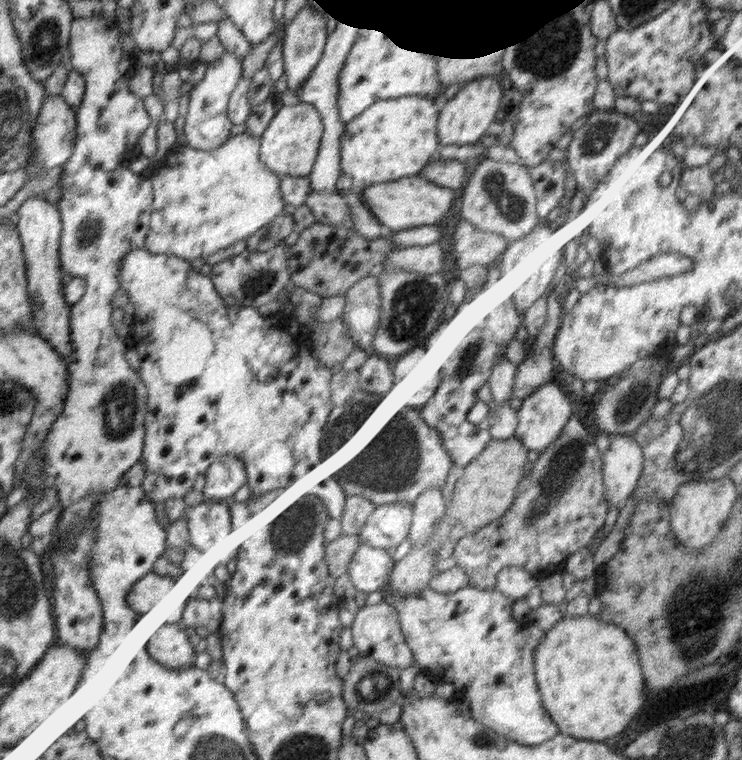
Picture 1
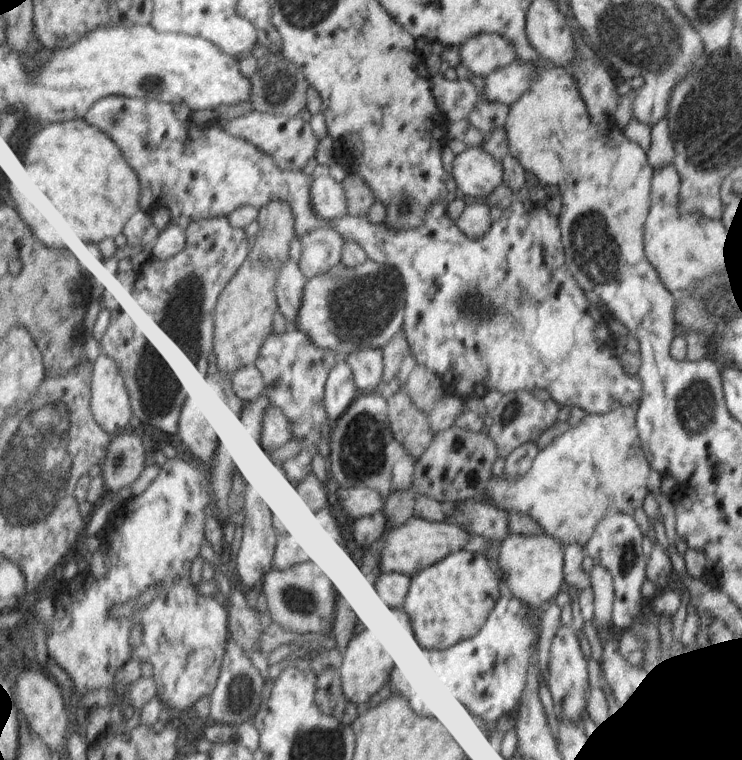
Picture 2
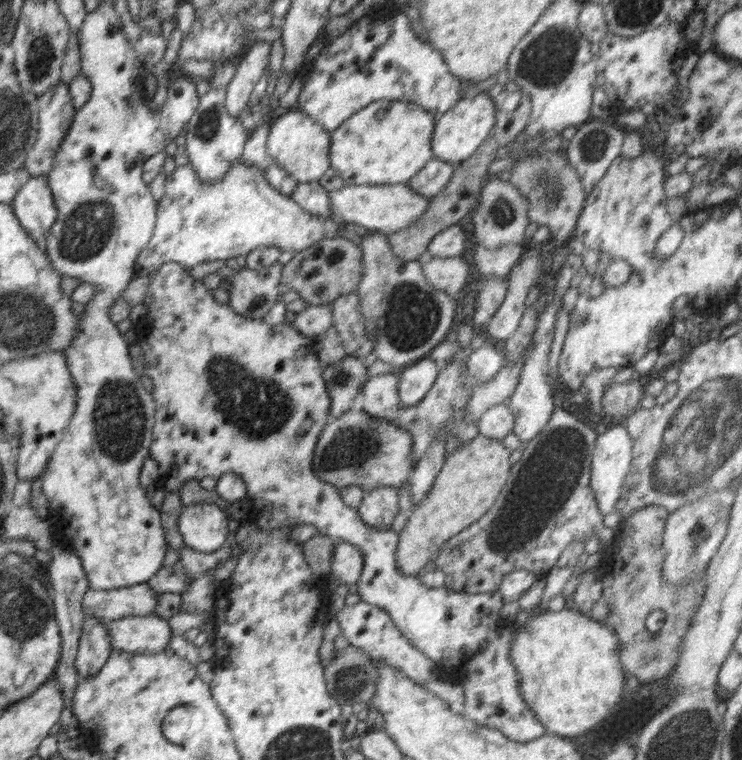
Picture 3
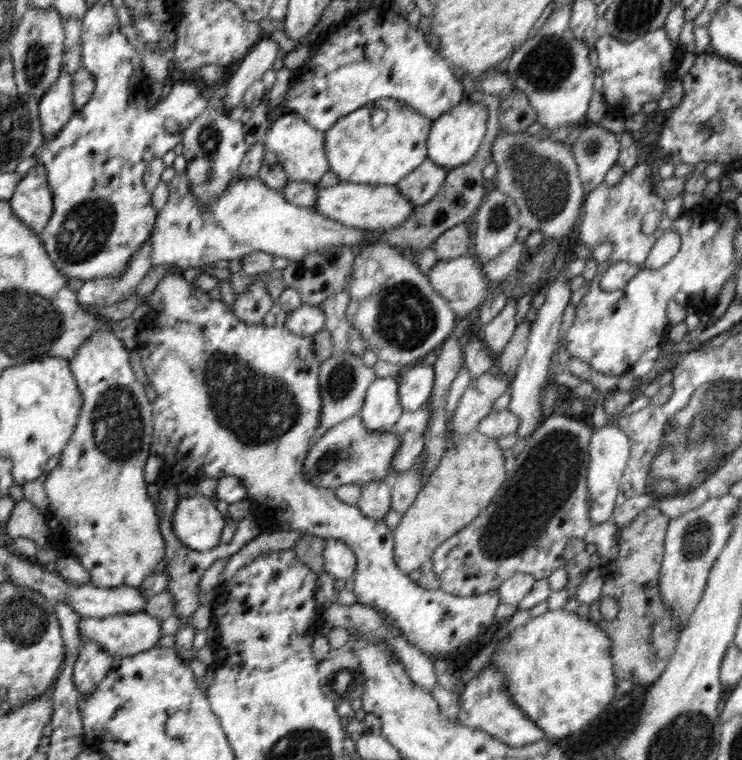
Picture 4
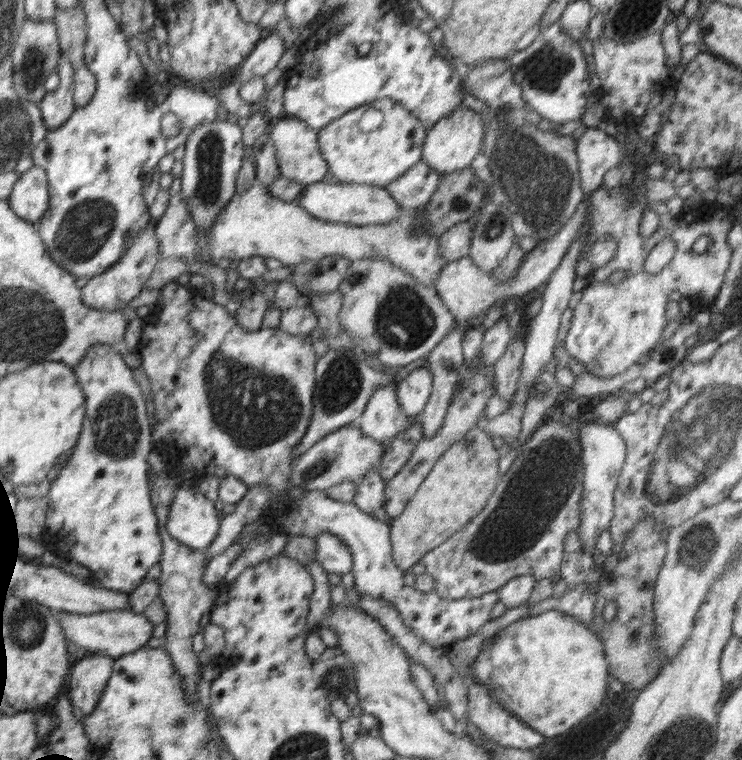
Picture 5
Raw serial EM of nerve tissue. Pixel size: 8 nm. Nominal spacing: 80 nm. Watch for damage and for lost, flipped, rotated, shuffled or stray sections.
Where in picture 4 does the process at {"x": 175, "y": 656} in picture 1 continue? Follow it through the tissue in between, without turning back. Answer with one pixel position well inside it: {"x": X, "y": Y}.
{"x": 121, "y": 635}

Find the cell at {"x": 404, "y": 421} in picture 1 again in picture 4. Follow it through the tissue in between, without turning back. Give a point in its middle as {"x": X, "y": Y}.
{"x": 347, "y": 454}

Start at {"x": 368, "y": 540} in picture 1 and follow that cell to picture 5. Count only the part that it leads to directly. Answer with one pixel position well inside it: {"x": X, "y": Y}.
{"x": 370, "y": 491}

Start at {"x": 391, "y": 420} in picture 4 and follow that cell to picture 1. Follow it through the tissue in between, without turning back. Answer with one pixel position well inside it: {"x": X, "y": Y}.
{"x": 375, "y": 376}

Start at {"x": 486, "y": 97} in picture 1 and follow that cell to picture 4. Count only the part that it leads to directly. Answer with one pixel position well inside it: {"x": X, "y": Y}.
{"x": 454, "y": 139}

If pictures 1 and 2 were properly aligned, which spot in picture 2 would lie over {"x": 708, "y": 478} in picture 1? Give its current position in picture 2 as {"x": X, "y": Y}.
{"x": 22, "y": 421}

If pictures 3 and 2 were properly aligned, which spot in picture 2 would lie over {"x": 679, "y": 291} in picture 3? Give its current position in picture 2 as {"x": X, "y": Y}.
{"x": 110, "y": 585}

